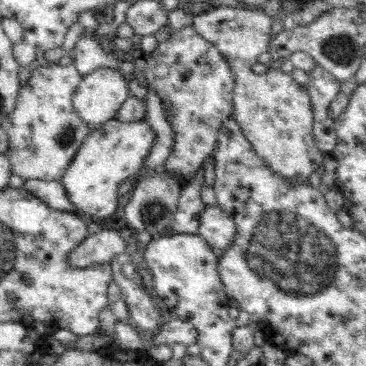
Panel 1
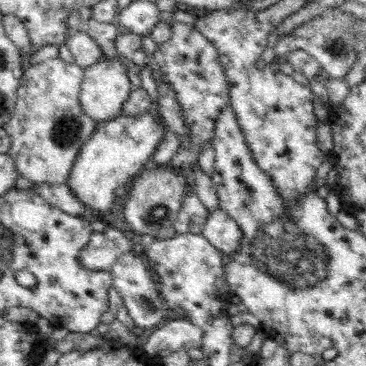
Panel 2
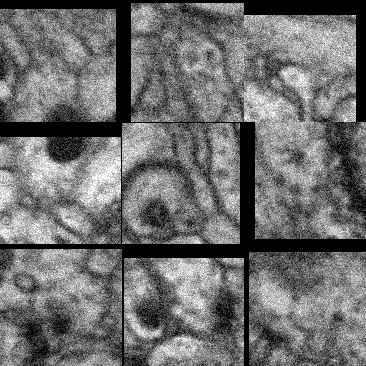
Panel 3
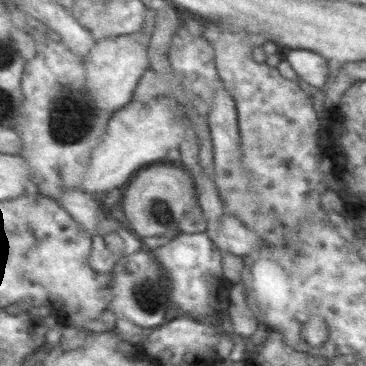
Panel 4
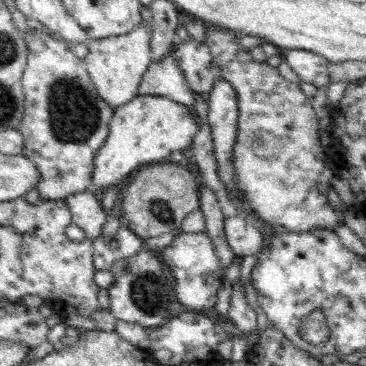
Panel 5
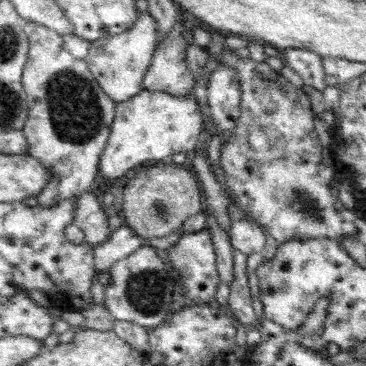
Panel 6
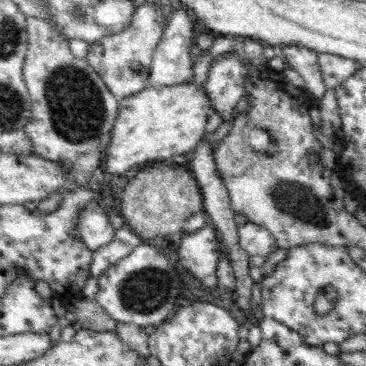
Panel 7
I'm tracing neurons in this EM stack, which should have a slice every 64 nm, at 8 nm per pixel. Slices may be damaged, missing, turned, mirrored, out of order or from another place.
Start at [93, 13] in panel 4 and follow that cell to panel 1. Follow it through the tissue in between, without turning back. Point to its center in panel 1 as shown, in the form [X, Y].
[148, 17]

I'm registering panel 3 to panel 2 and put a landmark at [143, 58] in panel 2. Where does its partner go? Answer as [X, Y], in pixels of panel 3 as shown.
[152, 60]

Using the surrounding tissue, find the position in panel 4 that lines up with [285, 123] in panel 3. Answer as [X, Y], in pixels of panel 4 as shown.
[274, 128]

